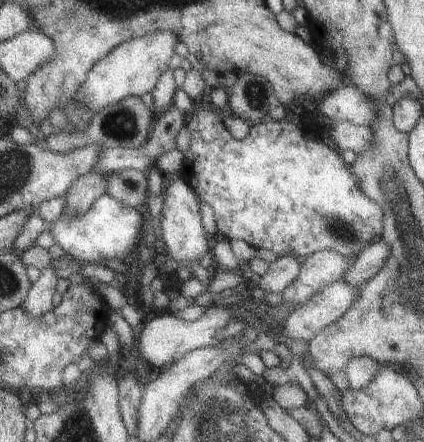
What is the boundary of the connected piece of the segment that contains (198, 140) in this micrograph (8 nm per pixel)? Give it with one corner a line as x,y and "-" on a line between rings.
201,110
191,114
187,127
191,130
192,142
183,153
183,178
197,190
203,203
212,207
219,234
229,241
245,240
255,248
267,248
279,257
295,254
305,260
321,250
358,256
373,242
383,239
381,204
363,193
358,177
339,151
320,140
305,139
297,125
285,119
263,120
254,123
249,135
240,140
231,135
221,115

